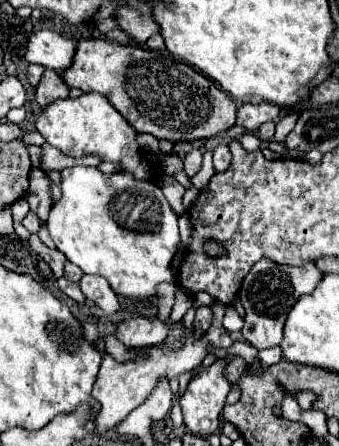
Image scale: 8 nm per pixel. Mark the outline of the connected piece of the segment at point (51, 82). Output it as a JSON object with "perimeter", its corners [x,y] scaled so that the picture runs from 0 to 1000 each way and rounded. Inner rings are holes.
{"perimeter":[[[133,157],[133,166],[121,170],[121,184],[109,188],[103,202],[103,220],[121,238],[139,238],[174,220],[198,220],[204,215],[204,197],[186,184],[180,166],[168,166],[162,157]]]}

